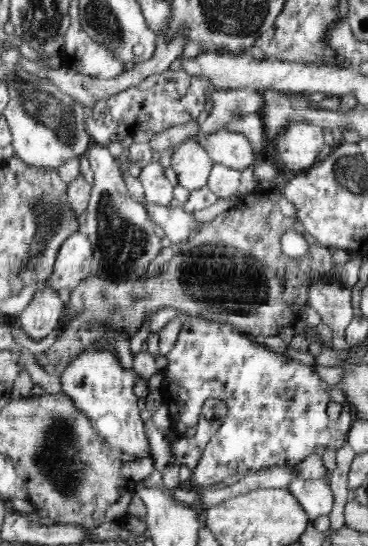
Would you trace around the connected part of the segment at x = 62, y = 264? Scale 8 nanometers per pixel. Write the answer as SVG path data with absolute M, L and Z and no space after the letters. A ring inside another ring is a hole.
M84 230L69 235L61 244L47 283L64 294L75 289L92 274L92 252L91 242Z

